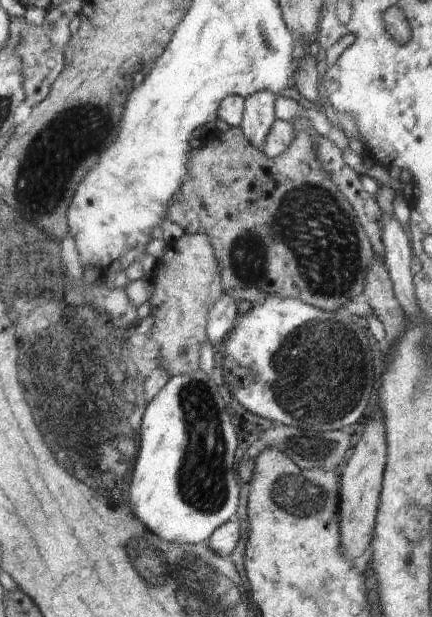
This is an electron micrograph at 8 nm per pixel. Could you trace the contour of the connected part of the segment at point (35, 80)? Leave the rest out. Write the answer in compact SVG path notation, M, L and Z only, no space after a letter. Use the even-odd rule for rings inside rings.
M26 23L23 37L16 46L22 60L25 100L21 106L23 120L31 114L31 108L47 96L49 88L63 70L63 48L49 42L41 26Z

